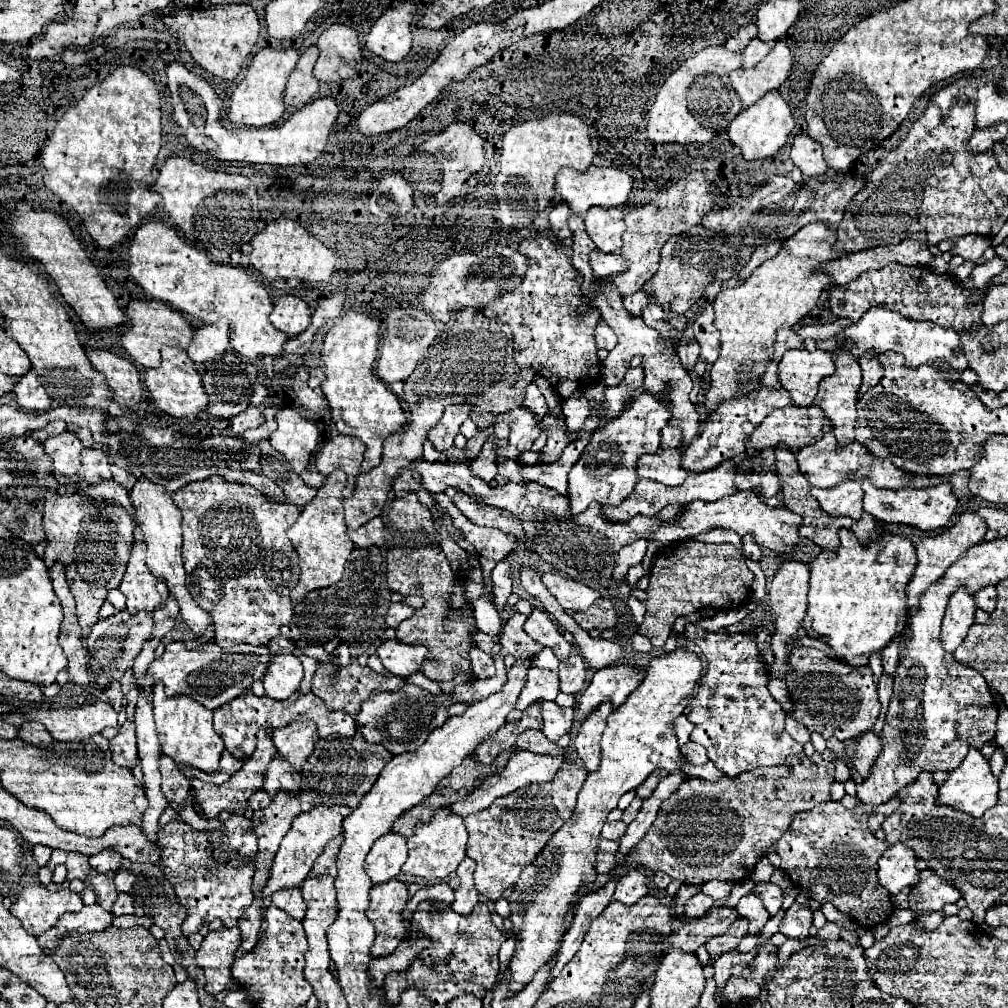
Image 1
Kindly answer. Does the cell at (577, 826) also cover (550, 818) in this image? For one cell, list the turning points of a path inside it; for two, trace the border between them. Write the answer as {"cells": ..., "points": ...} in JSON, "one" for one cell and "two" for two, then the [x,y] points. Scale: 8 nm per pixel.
{"cells":"two","points":[[537,856],[542,847],[553,837],[553,834],[561,826],[564,826],[565,822],[571,819],[576,808],[579,792],[583,787]]}

